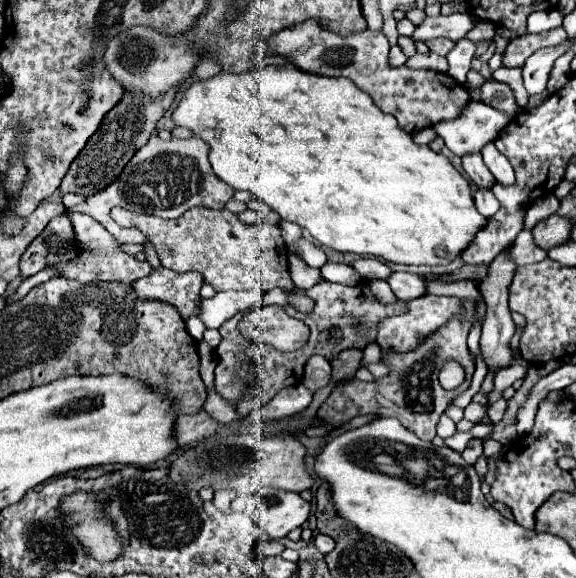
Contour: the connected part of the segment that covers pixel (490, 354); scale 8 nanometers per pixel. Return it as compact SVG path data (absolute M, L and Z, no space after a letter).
M508 246L504 252L500 252L496 256L496 260L488 268L486 278L480 282L480 292L482 292L484 302L486 302L486 320L482 324L480 348L482 348L482 354L484 354L488 368L492 368L492 360L496 360L496 364L500 364L500 368L506 368L512 362L512 352L510 352L508 344L516 332L516 326L514 326L514 320L512 320L510 310L508 310L508 288L512 284L514 272L516 272L516 264L510 258L510 246Z

